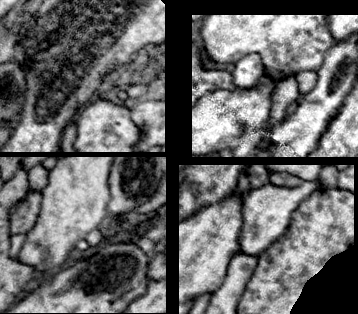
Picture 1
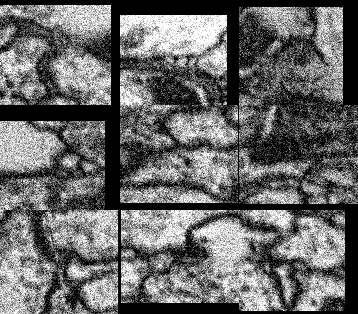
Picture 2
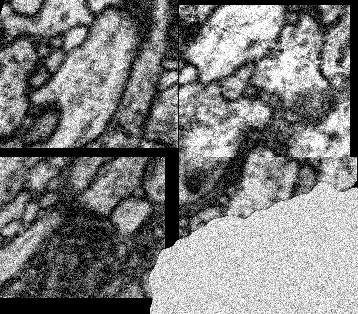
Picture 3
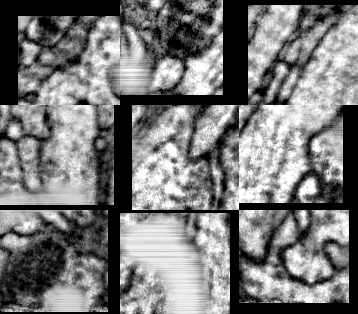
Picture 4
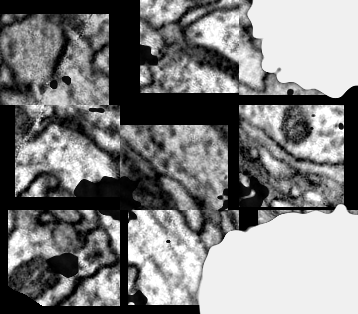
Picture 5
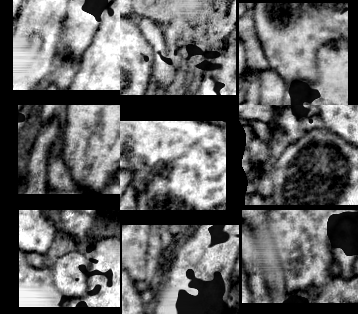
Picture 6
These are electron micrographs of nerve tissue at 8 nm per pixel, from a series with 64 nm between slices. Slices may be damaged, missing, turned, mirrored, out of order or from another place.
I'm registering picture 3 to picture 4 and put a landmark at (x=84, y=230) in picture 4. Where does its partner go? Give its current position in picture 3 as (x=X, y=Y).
(x=254, y=123)

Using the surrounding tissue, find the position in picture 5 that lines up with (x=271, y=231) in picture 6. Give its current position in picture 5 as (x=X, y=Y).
(x=113, y=146)

